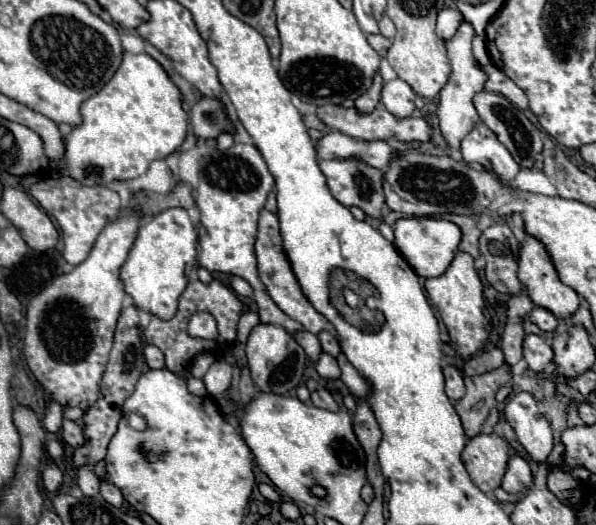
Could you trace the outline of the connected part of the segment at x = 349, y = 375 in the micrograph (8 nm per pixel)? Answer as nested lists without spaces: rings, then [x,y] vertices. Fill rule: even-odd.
[[[340,353],[340,361],[338,361],[340,369],[342,369],[342,383],[352,391],[354,397],[362,397],[366,399],[368,395],[368,383],[358,375],[358,371],[348,363],[348,359],[344,357],[344,353]]]

